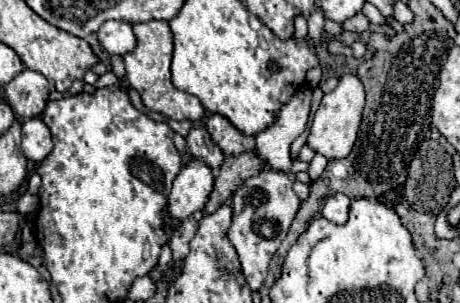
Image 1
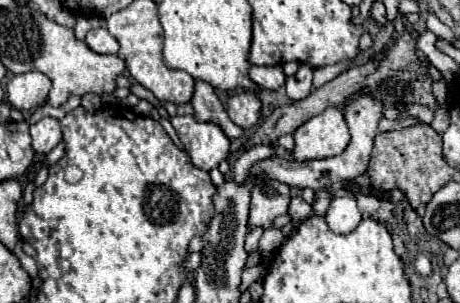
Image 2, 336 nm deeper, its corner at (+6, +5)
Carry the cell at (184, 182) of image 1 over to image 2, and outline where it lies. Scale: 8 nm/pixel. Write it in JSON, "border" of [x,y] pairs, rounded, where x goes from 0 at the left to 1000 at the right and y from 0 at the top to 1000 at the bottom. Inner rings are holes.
{"border":[[[420,380],[372,393],[424,551],[459,564],[498,512],[498,459],[472,406],[433,406]]]}

